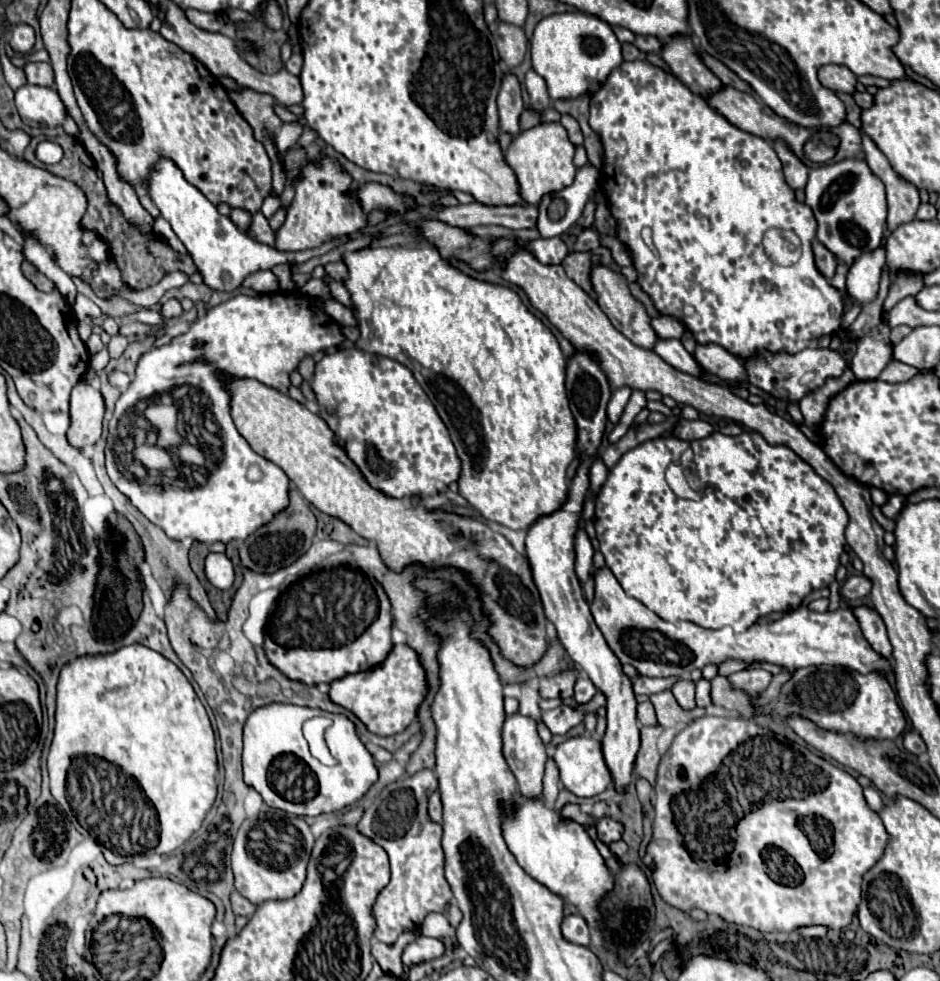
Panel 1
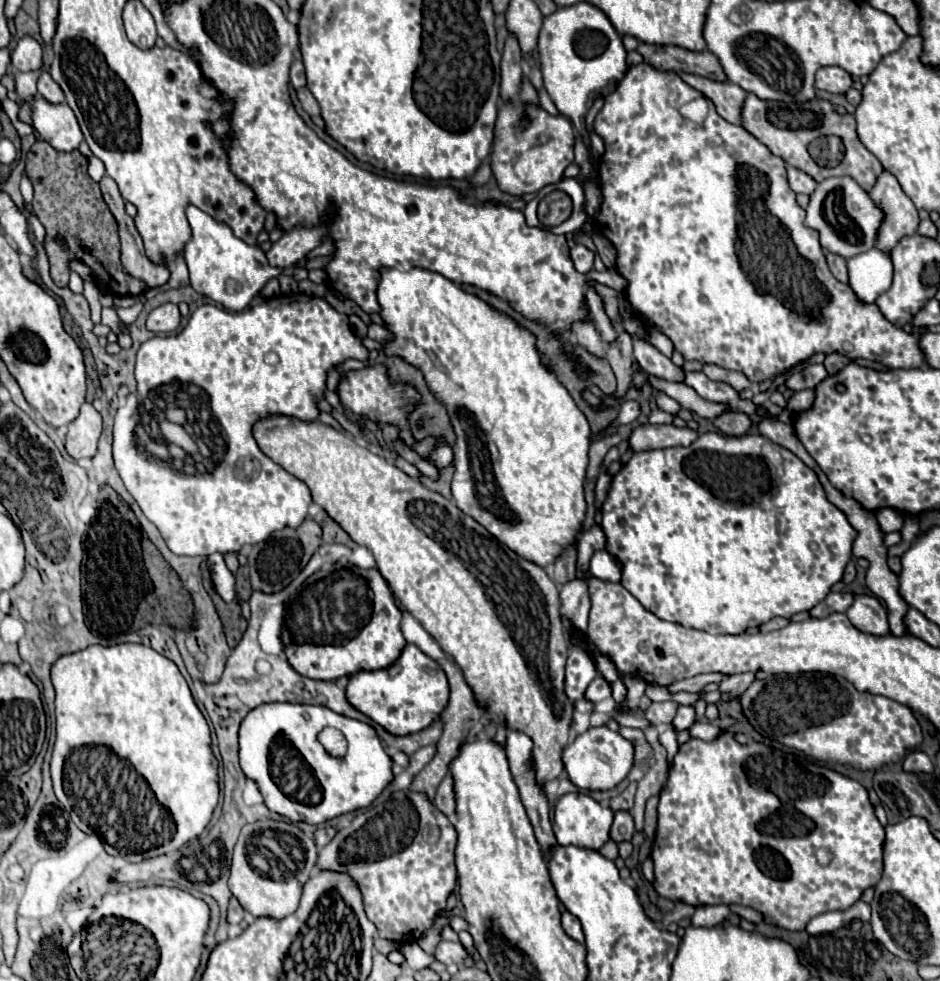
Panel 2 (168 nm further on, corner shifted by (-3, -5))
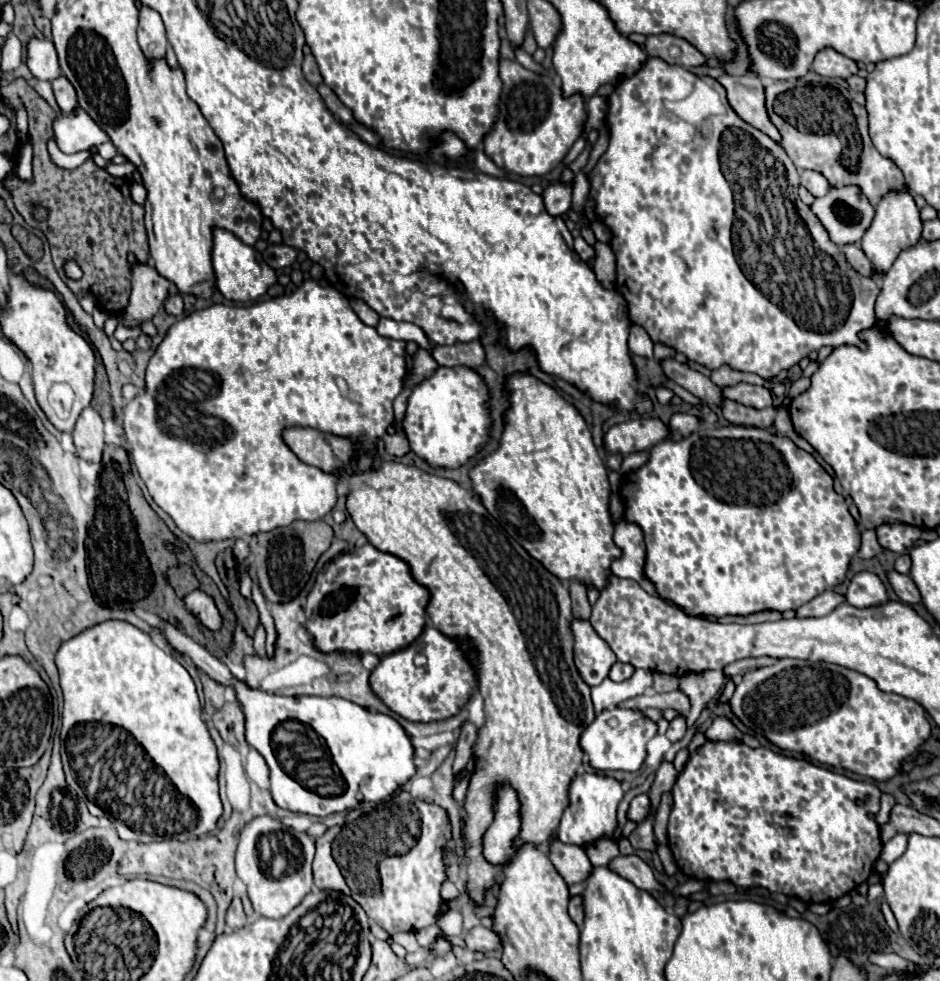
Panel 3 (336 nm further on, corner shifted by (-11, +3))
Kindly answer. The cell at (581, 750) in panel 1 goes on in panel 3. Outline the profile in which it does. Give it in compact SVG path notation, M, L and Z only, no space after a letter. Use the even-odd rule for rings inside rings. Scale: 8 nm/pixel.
M632 709L602 711L582 733L580 747L588 755L588 765L596 771L638 771L646 757L646 743L656 735L656 723ZM616 719L616 727L608 721Z

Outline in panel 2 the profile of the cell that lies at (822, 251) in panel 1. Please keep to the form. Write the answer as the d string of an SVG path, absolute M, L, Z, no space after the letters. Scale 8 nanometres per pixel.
M826 253L826 259L828 259L828 267L832 271L832 275L842 281L842 283L848 283L848 269L846 269L846 259L840 257L840 255L834 255L834 253Z

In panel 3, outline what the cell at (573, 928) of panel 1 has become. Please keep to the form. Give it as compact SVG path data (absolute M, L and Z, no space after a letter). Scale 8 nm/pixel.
M572 897L570 899L570 907L568 907L568 913L570 913L570 919L582 927L582 921L584 921L584 911L582 911L582 897Z

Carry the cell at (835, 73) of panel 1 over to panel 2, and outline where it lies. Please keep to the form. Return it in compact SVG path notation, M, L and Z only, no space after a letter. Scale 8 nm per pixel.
M820 67L816 71L816 87L830 93L846 93L852 87L852 77L842 67Z

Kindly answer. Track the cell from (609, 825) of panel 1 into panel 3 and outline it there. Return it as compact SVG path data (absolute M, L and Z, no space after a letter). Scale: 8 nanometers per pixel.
M646 793L636 795L636 797L630 801L630 807L628 807L628 819L634 821L634 823L640 823L640 821L646 819L648 809L650 809L650 799L648 799L648 795L646 795Z

